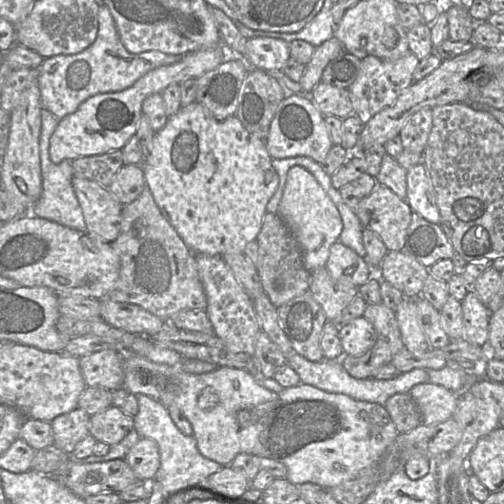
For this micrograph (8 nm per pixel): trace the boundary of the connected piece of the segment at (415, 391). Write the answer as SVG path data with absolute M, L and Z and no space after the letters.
M432 383L415 385L409 392L425 426L436 425L453 417L457 407L457 395Z

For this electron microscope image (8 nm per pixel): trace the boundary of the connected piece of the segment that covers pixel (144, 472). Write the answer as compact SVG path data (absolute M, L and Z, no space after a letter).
M140 438L124 460L141 482L151 482L160 468L159 447L152 439Z

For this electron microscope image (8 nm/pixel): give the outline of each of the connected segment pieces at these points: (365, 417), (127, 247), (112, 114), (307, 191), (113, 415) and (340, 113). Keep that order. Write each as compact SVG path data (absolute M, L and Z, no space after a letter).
M126 354L124 387L135 395L148 395L166 408L178 406L191 423L193 437L204 457L223 466L229 466L240 453L269 458L286 466L287 479L295 485L312 483L323 489L332 489L352 480L362 470L376 464L399 434L384 406L326 392L304 383L272 392L244 369L218 367L211 372L193 374L180 366L159 364L140 355Z
M147 186L133 202L123 205L121 230L111 244L120 258L120 272L106 298L138 305L164 320L184 310L206 310L195 253L163 216Z
M224 45L200 49L183 55L177 63L149 71L125 90L100 93L89 97L75 112L58 121L49 140L49 156L52 162L59 164L64 160L121 150L136 133L143 114L142 103L146 97L161 94L171 84L181 84L189 79L198 79L203 74L217 68L222 62L231 59L229 50Z
M300 166L289 170L277 213L299 245L307 271L325 268L331 245L339 241L343 222L337 206L311 172Z
M114 405L90 416L89 434L110 446L121 442L133 428L134 417Z
M321 81L312 90L310 98L323 115L344 119L353 114L349 89L337 88Z

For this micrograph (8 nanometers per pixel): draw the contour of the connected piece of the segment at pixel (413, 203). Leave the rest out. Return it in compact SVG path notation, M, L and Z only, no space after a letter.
M418 164L407 170L407 195L405 200L413 212L429 222L440 225L440 212L434 188L423 164Z

